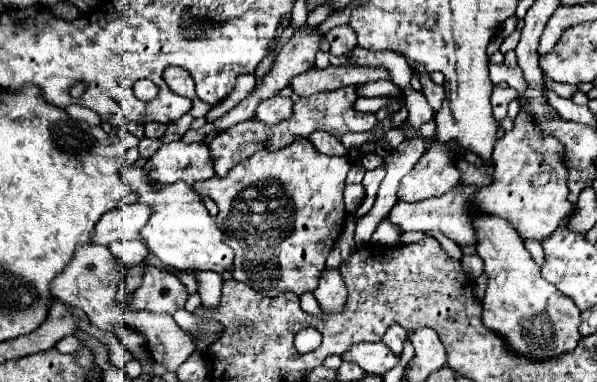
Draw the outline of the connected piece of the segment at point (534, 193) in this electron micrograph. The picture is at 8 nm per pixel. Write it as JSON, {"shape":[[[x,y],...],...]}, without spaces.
{"shape":[[[520,111],[514,119],[514,129],[508,131],[494,147],[492,155],[494,179],[488,187],[454,187],[442,197],[424,199],[420,203],[396,201],[388,213],[388,221],[400,231],[442,231],[458,245],[474,245],[476,231],[472,227],[474,211],[508,219],[522,239],[550,237],[564,217],[574,213],[568,201],[568,169],[562,163],[562,145],[554,137],[542,137],[534,131],[534,121]]]}

